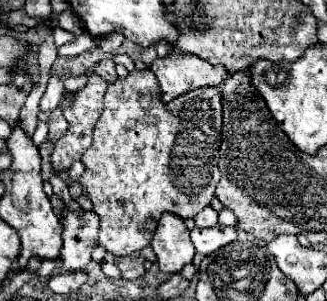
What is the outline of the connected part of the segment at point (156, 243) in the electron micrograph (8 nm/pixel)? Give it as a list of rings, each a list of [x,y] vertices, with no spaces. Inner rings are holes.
[[[162,214],[152,238],[152,250],[160,270],[166,274],[176,274],[190,264],[194,258],[194,246],[184,220],[176,218],[176,214]]]

